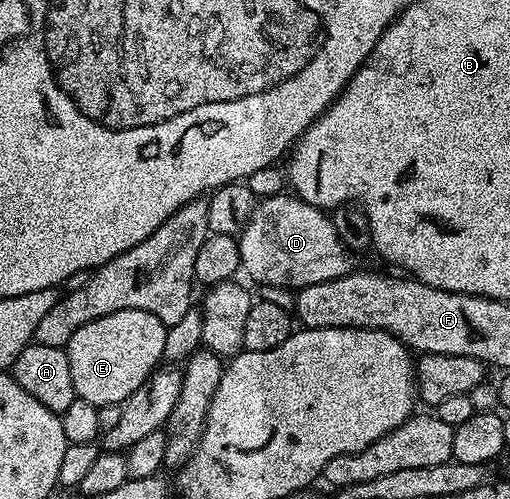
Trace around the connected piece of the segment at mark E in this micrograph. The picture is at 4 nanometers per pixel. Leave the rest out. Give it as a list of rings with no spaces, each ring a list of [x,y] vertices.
[[[137,309],[109,313],[89,321],[89,325],[81,325],[65,348],[76,396],[97,408],[123,403],[160,366],[167,329],[153,313]]]

